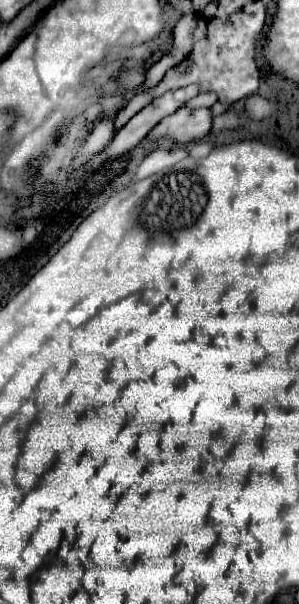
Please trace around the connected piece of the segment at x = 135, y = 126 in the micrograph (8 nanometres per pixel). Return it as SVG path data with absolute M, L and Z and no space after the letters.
M186 85L180 89L172 89L166 91L162 97L154 99L150 105L146 105L140 113L136 113L114 137L114 141L110 143L110 147L100 153L98 157L94 157L86 169L92 169L94 165L102 163L108 157L118 157L128 149L134 149L164 117L172 115L176 109L180 109L186 101L190 101L192 97L196 97L200 93L200 87L196 85Z

